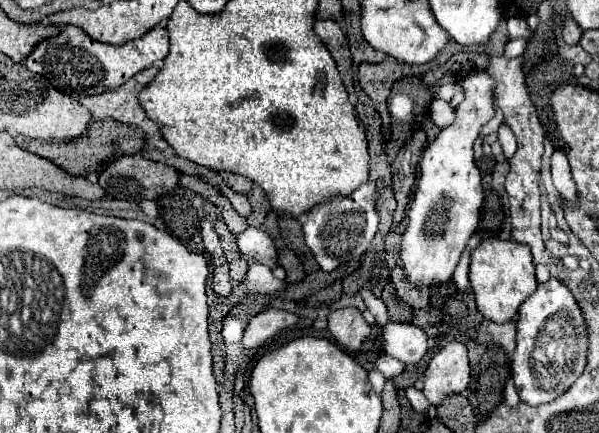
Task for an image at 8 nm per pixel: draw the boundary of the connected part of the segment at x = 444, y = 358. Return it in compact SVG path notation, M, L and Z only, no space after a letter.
M447 343L427 365L423 393L431 405L441 405L449 395L463 393L471 380L467 349L463 343Z

